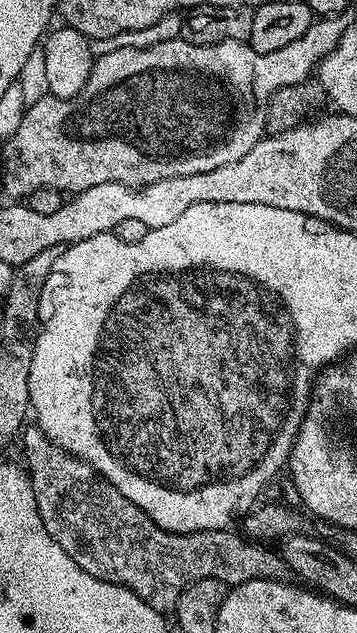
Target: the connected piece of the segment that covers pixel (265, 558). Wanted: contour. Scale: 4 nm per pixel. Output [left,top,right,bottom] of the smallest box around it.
[20,426,291,614]

